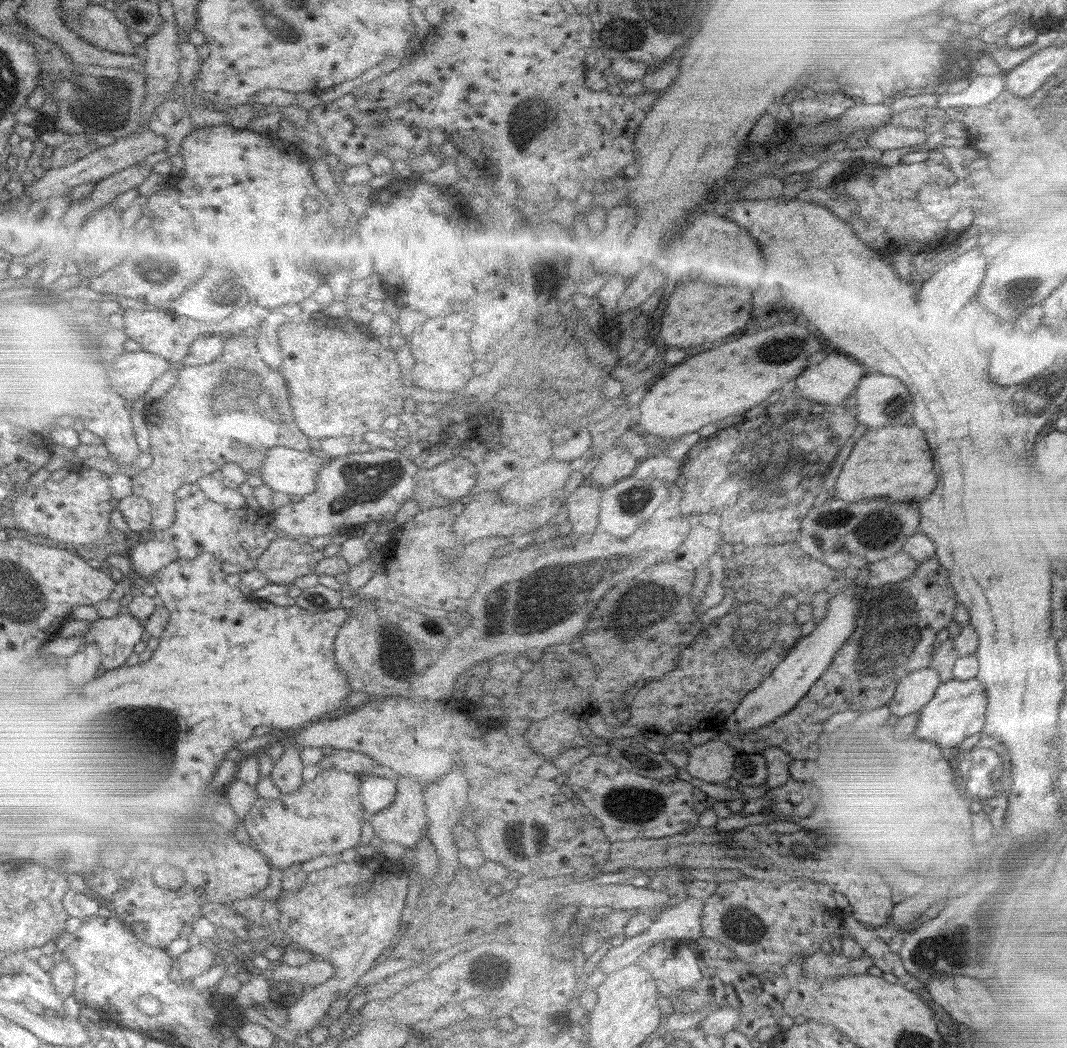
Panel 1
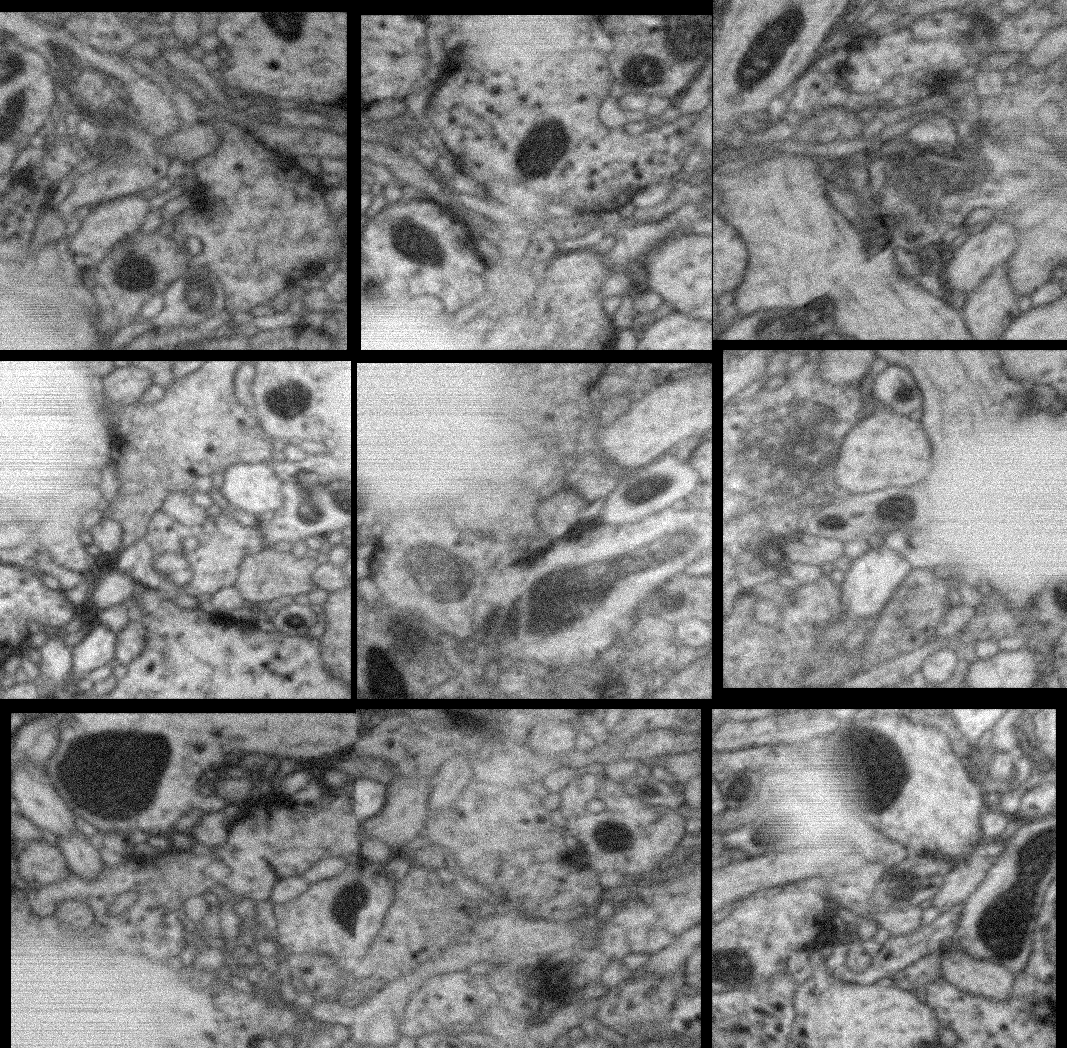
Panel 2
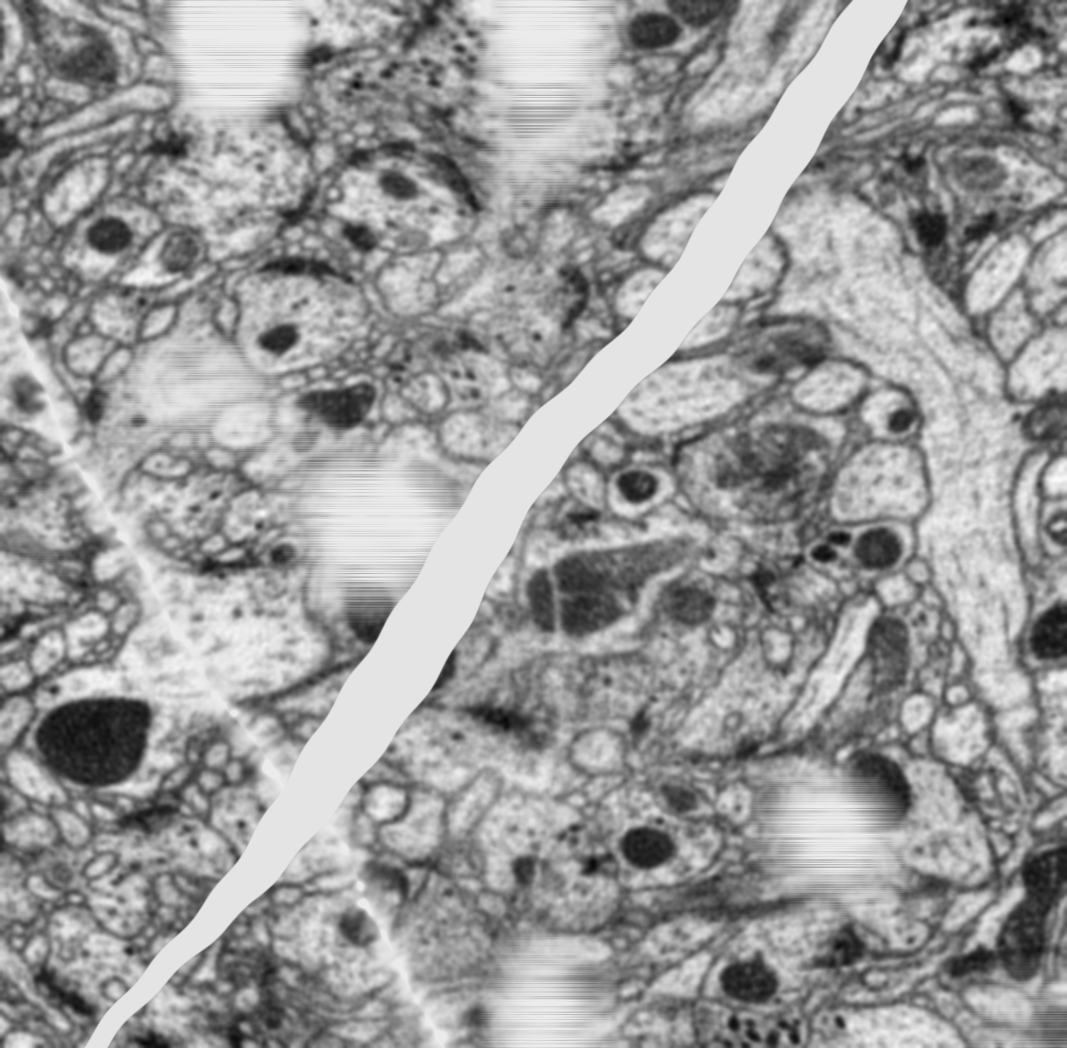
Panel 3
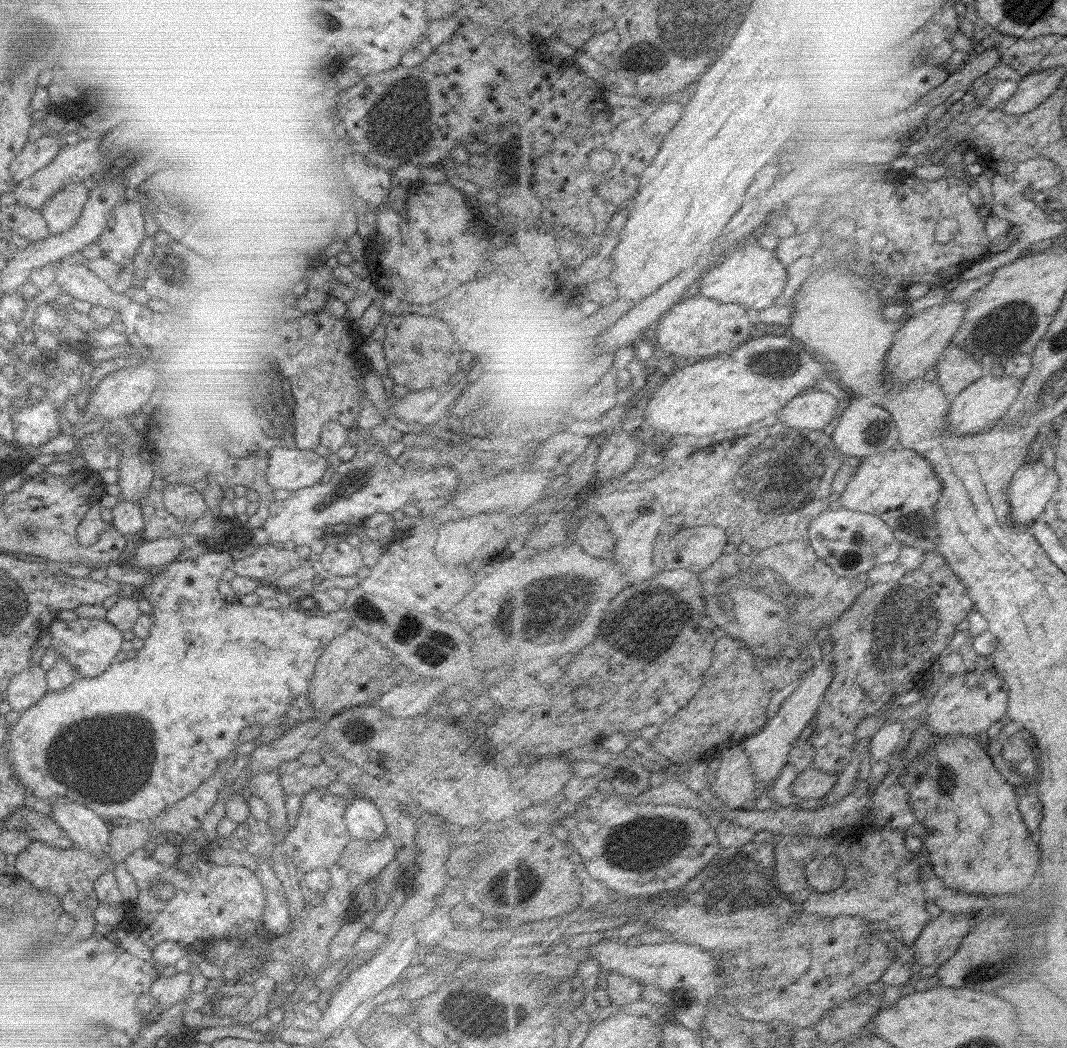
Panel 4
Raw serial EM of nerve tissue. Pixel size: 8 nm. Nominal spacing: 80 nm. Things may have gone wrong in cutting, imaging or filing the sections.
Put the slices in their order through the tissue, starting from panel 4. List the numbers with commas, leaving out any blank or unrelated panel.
4, 1, 3, 2

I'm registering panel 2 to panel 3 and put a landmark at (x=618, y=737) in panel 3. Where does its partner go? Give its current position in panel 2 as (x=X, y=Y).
(x=569, y=731)

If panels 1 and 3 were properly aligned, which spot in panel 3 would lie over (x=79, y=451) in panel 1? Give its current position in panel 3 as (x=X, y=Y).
(x=36, y=464)

